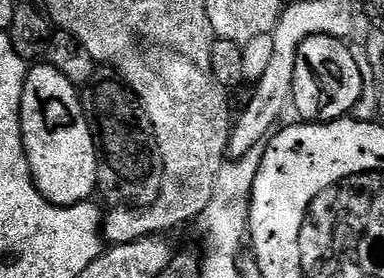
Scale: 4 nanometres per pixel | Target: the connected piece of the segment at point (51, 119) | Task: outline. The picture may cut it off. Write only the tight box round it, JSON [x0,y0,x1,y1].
[20,61,96,207]

